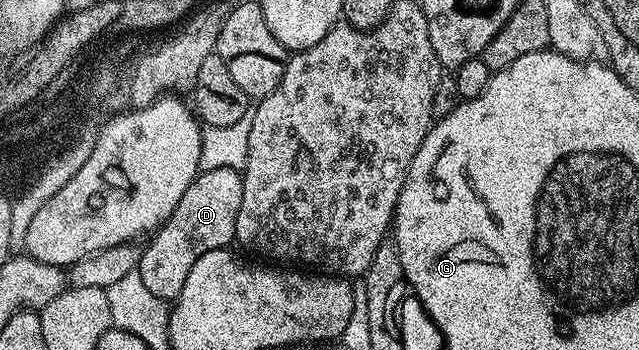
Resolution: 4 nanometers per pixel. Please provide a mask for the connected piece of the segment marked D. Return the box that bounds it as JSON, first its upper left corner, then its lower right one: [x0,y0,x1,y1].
[139,168,244,302]

